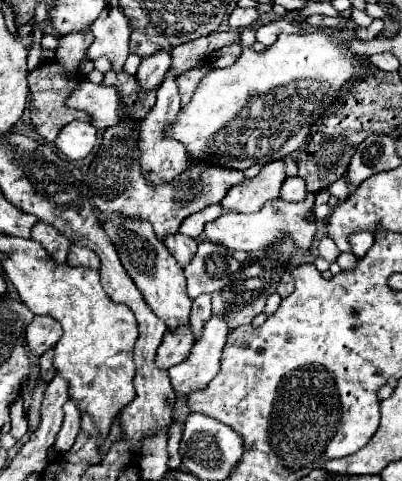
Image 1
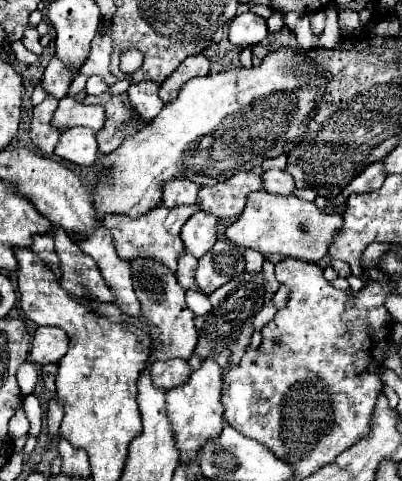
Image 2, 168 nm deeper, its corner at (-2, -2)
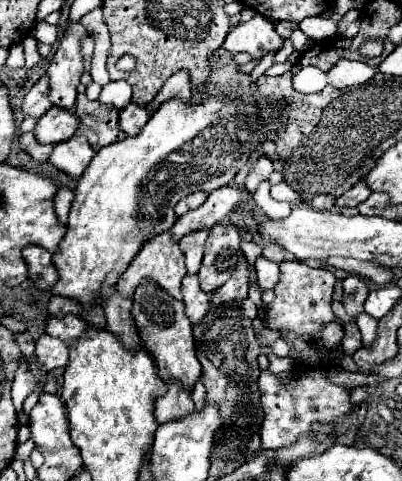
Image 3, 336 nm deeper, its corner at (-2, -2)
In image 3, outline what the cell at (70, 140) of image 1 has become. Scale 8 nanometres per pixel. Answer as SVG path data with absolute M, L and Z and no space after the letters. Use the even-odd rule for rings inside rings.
M71 137L59 145L55 145L49 163L73 179L79 179L89 161L93 159L95 151L91 149L85 137Z

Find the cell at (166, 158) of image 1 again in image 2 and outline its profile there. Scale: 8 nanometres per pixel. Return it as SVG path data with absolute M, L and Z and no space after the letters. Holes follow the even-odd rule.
M169 179L163 183L163 205L165 207L177 207L177 205L189 205L197 201L199 185L195 185L189 179Z

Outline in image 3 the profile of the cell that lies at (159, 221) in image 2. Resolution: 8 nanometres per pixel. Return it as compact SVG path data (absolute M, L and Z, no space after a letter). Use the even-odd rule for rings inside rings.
M165 231L157 237L153 237L149 243L143 245L143 249L137 253L137 257L131 261L131 265L127 267L127 271L121 275L119 283L117 283L117 291L123 297L133 297L135 289L139 285L145 283L145 279L151 279L155 285L163 287L163 291L167 291L171 297L181 299L181 279L185 277L185 263L183 263L183 253L179 243L175 243L171 239L171 233Z

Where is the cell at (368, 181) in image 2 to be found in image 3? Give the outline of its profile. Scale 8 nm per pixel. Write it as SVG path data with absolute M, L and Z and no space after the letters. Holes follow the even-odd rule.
M359 181L359 183L353 185L345 195L341 195L341 197L335 201L335 205L337 205L337 207L355 207L357 203L363 203L369 195L371 195L371 189L369 189L363 181Z

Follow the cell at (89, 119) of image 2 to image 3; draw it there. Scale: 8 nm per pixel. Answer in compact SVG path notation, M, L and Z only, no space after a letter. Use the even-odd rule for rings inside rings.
M51 107L35 125L33 133L37 143L51 143L57 145L69 137L73 137L75 129L79 125L79 119L73 115L73 111Z

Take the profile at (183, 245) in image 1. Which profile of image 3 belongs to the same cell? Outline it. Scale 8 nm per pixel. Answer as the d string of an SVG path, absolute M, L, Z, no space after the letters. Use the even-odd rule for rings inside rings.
M185 275L183 277L181 293L183 293L183 303L185 303L185 315L189 317L189 321L193 325L199 325L207 313L209 295L199 289L197 275Z

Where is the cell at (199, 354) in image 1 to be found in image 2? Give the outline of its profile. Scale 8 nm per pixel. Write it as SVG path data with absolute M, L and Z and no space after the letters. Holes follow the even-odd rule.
M211 357L201 361L201 367L191 373L187 383L167 391L167 415L175 429L175 443L179 447L181 461L195 459L201 445L207 439L213 439L221 433L223 407L219 397L221 397L221 367Z

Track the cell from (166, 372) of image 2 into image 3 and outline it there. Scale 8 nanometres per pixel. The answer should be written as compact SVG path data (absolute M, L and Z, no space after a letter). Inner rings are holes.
M171 383L167 395L159 397L155 403L155 417L159 423L167 423L167 419L179 419L179 415L187 415L187 411L193 409L191 395L179 383Z

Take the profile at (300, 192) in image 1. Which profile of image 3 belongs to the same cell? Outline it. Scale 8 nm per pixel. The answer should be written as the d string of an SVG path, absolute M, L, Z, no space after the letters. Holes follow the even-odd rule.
M265 155L259 157L257 163L253 165L251 173L249 173L247 179L245 179L245 187L247 187L247 191L249 191L249 193L255 193L257 185L259 185L263 179L269 179L271 171L273 171L273 163L271 163Z

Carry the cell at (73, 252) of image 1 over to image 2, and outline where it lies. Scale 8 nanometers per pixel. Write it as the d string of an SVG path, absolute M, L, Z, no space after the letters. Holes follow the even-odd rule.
M55 229L55 251L61 259L61 287L77 297L93 297L97 301L113 301L113 293L101 277L97 263L85 255L63 229Z

